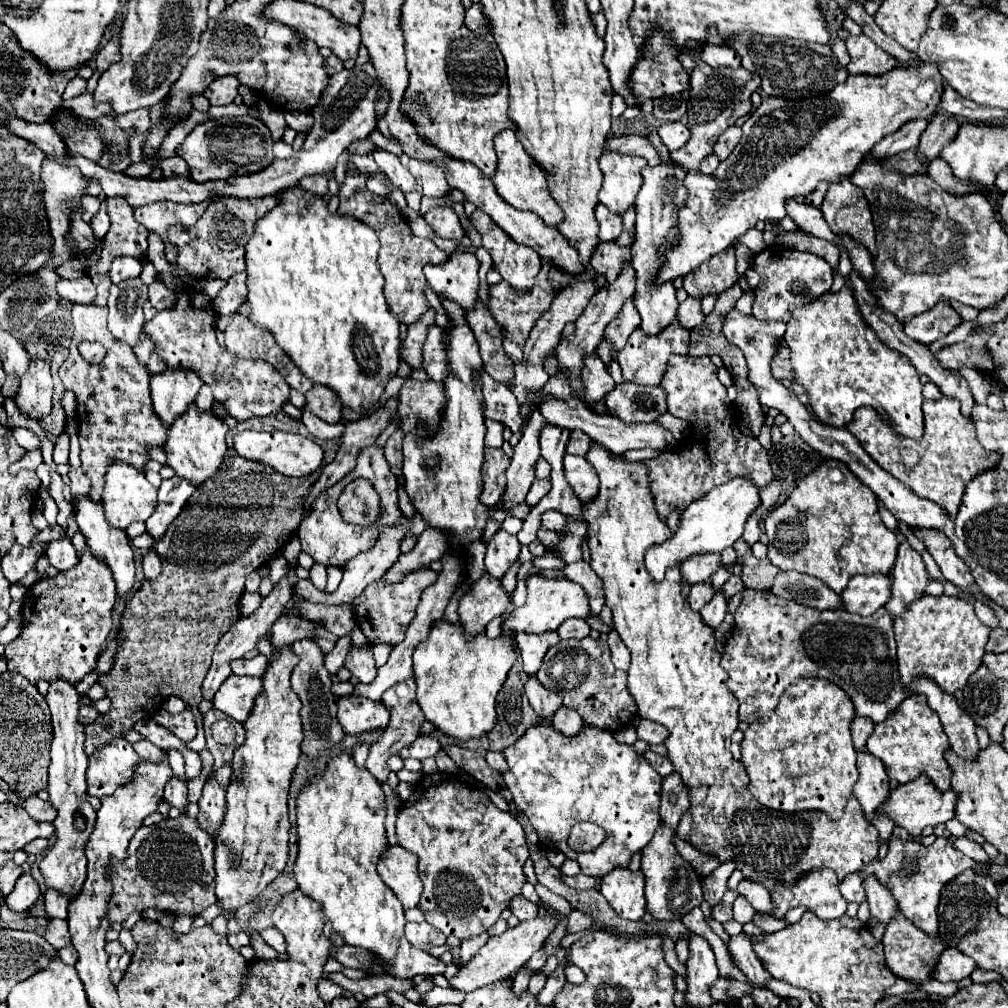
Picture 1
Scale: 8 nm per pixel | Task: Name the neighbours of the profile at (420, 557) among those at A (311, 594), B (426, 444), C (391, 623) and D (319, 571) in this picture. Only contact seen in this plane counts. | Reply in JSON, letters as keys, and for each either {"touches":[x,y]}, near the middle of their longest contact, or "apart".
{"A":{"touches":[391,566]},"B":{"touches":[439,530]},"C":{"touches":[403,575]},"D":"apart"}

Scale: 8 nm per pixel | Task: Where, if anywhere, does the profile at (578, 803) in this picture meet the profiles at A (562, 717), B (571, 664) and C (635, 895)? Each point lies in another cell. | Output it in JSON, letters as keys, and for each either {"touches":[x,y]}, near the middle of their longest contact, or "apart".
{"A":{"touches":[563,732]},"B":{"touches":[598,727]},"C":{"touches":[612,870]}}

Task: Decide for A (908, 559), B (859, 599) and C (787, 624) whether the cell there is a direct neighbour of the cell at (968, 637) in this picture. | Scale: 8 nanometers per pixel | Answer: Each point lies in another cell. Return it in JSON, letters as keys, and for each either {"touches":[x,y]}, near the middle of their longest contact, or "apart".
{"A":{"touches":[908,605]},"B":"apart","C":{"touches":[896,655]}}

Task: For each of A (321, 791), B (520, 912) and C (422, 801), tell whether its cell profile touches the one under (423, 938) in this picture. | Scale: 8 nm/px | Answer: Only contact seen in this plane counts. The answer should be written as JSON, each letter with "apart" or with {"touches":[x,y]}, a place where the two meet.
{"A":{"touches":[410,943]},"B":"apart","C":{"touches":[437,928]}}

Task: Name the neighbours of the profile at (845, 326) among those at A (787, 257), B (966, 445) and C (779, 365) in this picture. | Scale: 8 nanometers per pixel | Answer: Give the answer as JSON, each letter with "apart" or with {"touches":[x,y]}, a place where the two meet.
{"A":{"touches":[806,303]},"B":{"touches":[889,421]},"C":{"touches":[790,360]}}

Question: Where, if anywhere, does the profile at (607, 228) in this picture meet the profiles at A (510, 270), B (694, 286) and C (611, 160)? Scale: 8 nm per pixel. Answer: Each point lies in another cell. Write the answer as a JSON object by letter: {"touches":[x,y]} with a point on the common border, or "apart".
{"A":"apart","B":"apart","C":{"touches":[610,209]}}

